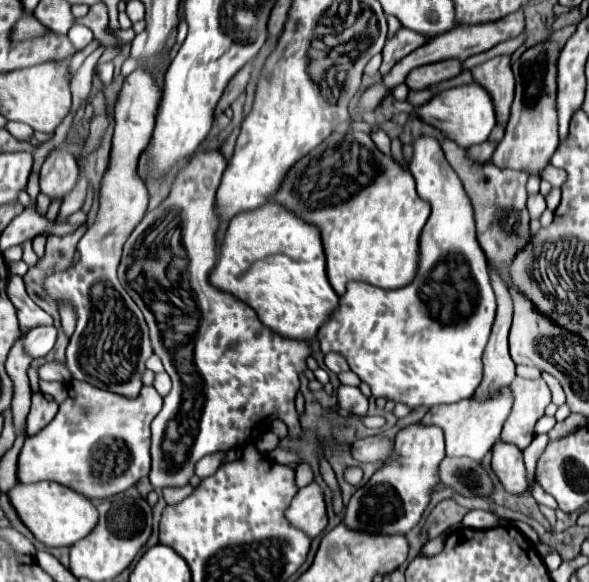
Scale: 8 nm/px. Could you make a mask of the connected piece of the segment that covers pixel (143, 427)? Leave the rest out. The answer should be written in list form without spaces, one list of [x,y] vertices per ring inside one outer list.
[[[73,379],[69,383],[69,395],[59,405],[59,413],[55,415],[55,419],[37,435],[25,439],[25,445],[19,453],[19,463],[17,463],[17,481],[19,483],[55,481],[91,499],[111,497],[129,489],[139,479],[149,475],[149,465],[151,465],[149,425],[155,419],[155,415],[161,411],[161,405],[163,405],[163,399],[155,391],[155,387],[143,387],[137,399],[125,399],[121,395],[97,389],[85,381]]]

